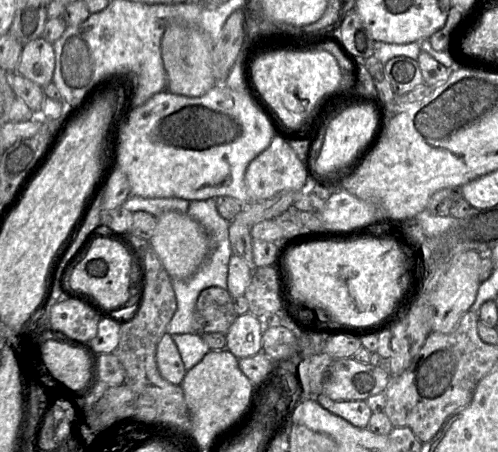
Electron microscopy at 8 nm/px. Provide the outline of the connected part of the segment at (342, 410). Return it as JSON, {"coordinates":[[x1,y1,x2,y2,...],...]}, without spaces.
{"coordinates":[[323,393,308,398,315,398,329,412,342,417,358,428,366,428,373,414,364,400,335,401]]}

